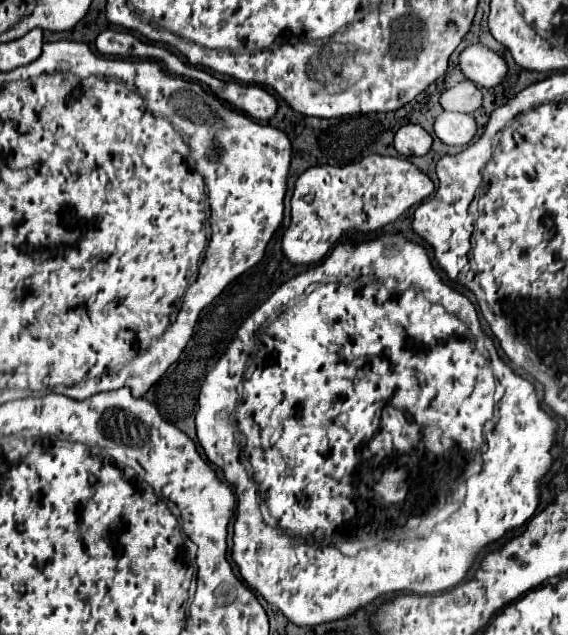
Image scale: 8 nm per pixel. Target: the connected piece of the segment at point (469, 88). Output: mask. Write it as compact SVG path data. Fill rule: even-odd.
M461 82L449 90L445 90L439 98L443 110L451 112L475 112L481 106L481 90L471 82Z

